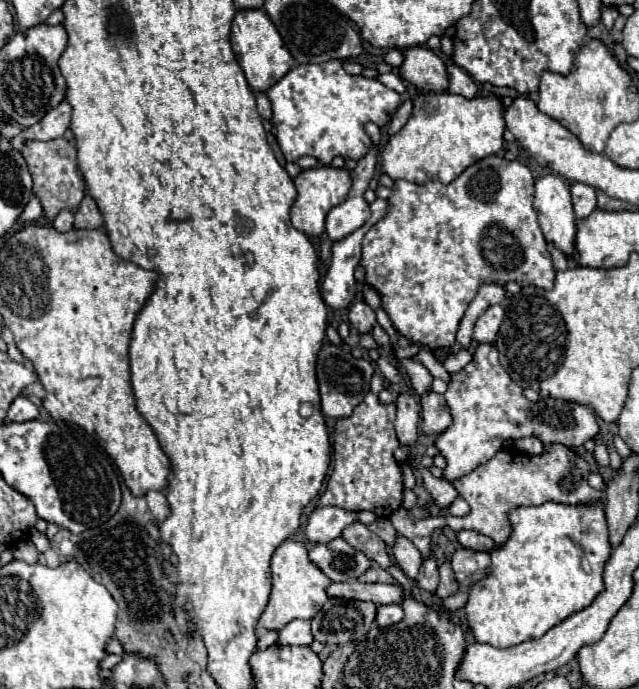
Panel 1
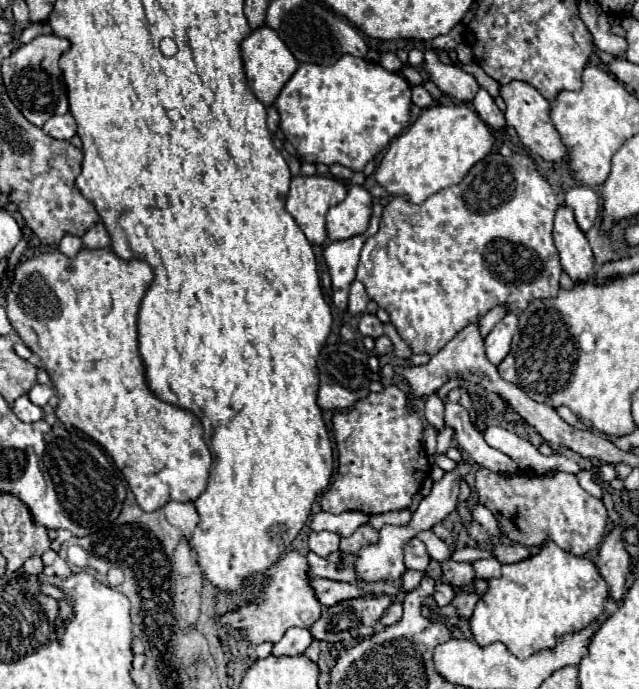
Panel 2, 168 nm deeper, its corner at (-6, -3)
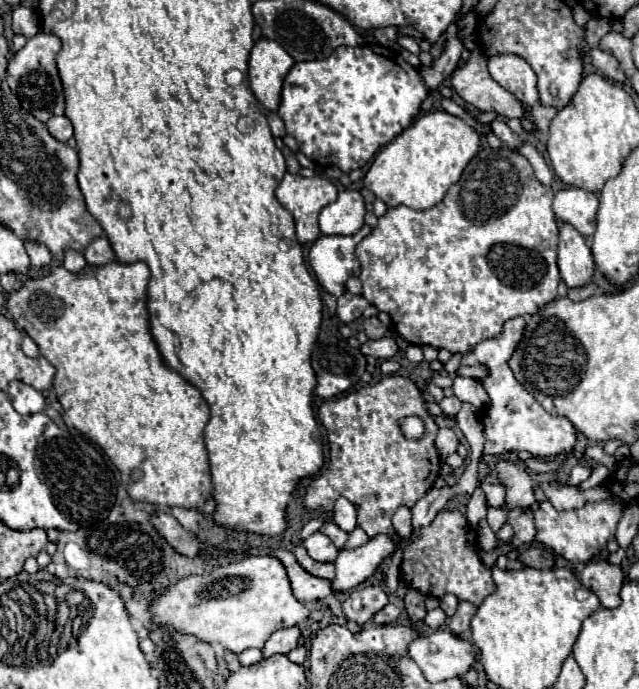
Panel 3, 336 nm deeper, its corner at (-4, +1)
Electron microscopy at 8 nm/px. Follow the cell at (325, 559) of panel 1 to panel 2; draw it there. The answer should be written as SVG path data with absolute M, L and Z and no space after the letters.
M336 551L328 557L318 557L316 553L306 555L310 573L316 577L324 579L334 579L334 581L344 581L344 583L356 583L356 571L354 571L354 561L356 555Z

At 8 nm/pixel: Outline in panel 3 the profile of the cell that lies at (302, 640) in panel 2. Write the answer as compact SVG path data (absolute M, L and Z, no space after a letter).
M288 627L288 629L280 629L272 633L262 649L264 657L272 657L276 653L290 653L298 645L300 635L302 635L300 627Z

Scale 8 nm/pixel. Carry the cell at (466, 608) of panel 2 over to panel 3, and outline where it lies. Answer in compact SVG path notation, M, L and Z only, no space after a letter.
M460 601L454 617L450 617L446 621L448 627L450 627L450 631L456 633L456 635L462 633L462 631L466 631L470 627L470 619L472 619L474 613L476 613L476 605L470 605L468 601Z

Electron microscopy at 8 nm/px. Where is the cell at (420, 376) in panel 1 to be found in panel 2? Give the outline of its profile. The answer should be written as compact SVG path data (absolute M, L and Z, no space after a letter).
M430 395L426 399L426 411L424 411L428 423L436 429L442 431L444 429L444 403L438 395Z

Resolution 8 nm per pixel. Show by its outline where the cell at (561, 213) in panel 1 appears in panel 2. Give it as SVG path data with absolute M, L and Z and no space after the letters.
M560 205L554 219L554 243L560 253L564 273L574 283L584 283L594 275L594 257L586 235L576 225L572 209Z

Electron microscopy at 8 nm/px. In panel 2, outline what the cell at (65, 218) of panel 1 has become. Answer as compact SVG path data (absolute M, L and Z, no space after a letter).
M66 235L62 241L60 241L60 251L66 255L66 257L74 257L80 249L82 249L82 239L80 237L74 237L74 235Z

